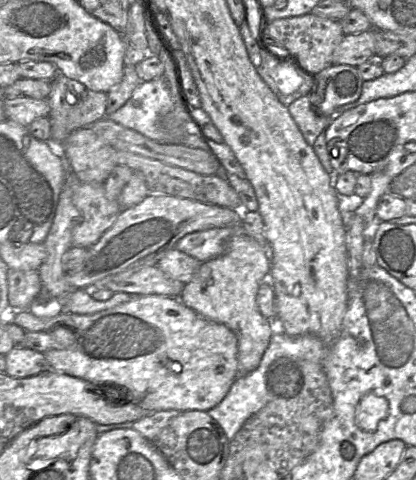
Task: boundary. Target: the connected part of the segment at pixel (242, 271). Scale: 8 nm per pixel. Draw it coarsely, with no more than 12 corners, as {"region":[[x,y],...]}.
{"region":[[242,232],[201,263],[180,302],[238,340],[237,378],[275,332],[257,306],[264,244]]}

